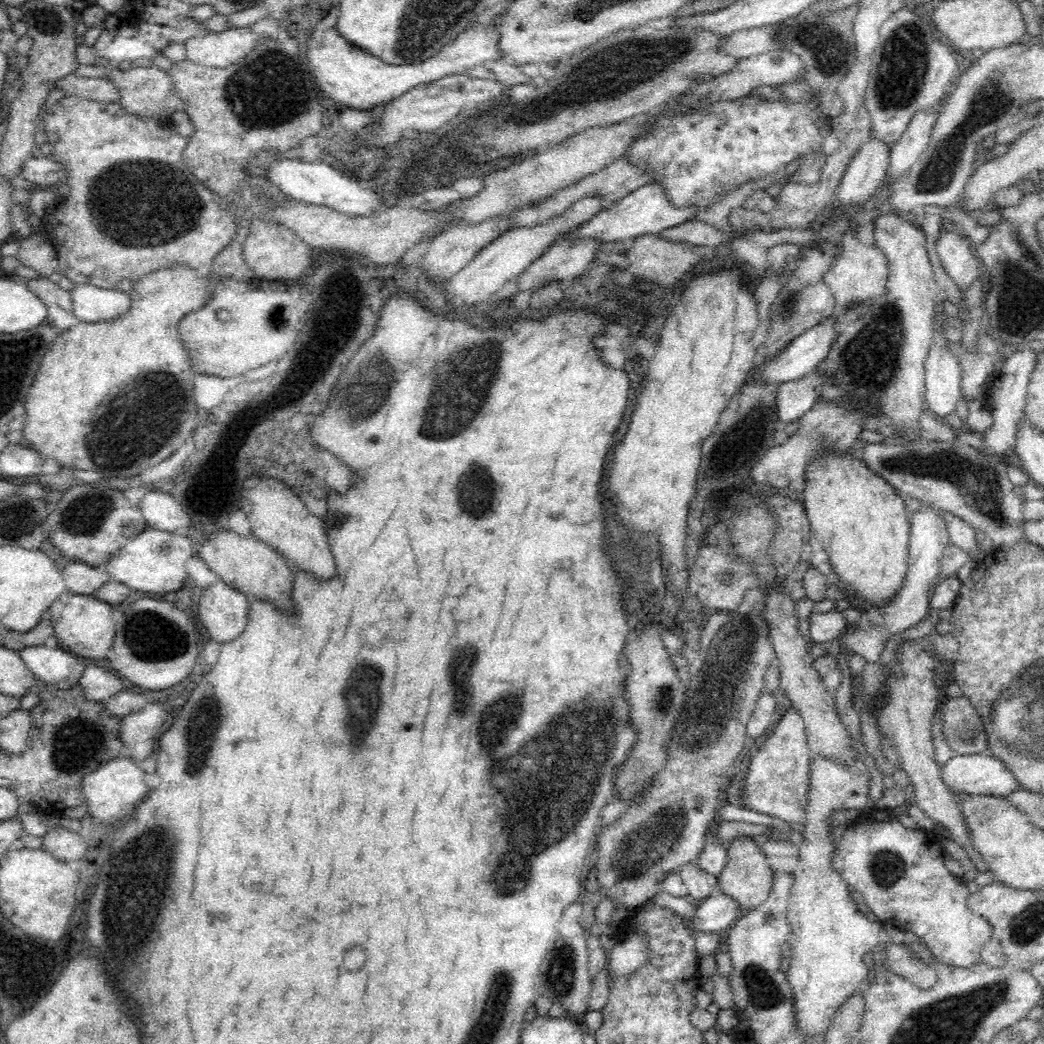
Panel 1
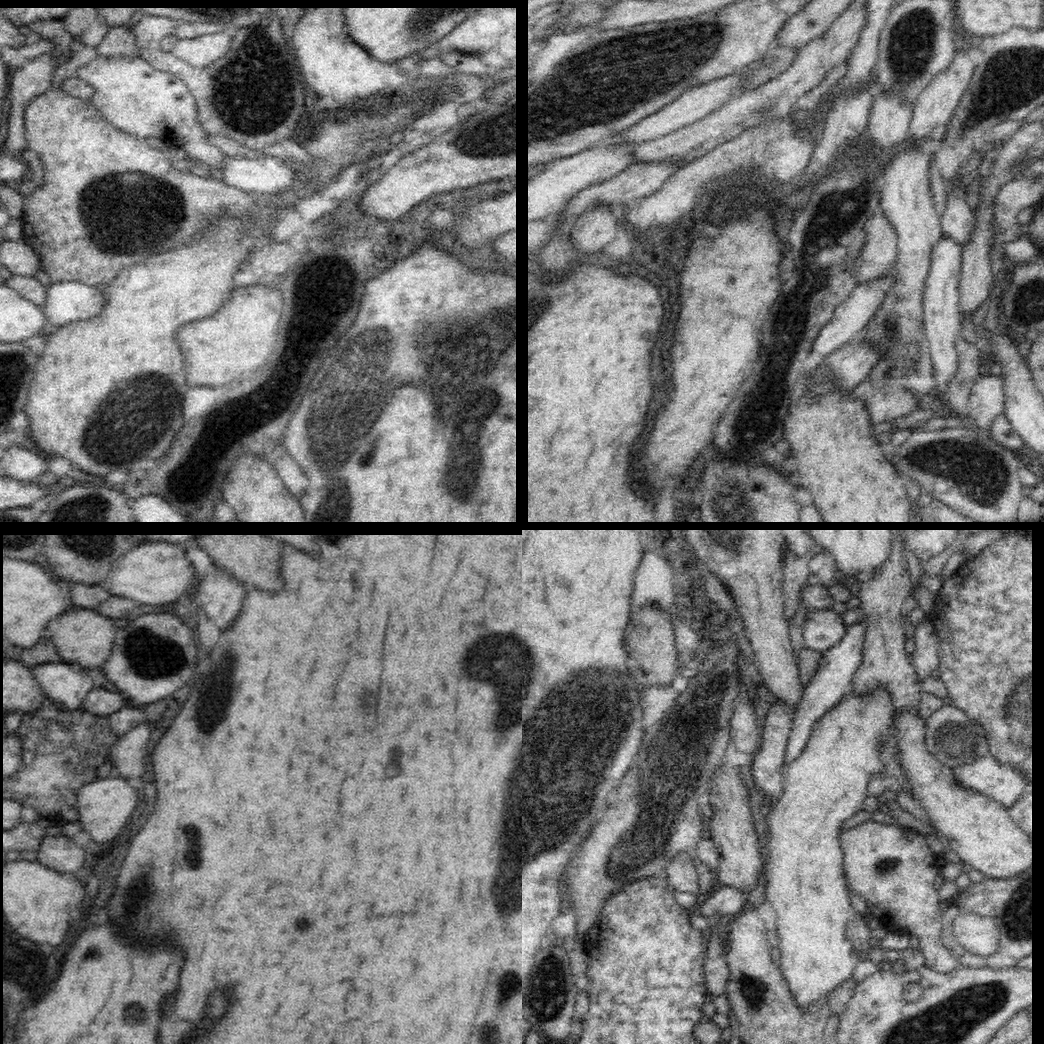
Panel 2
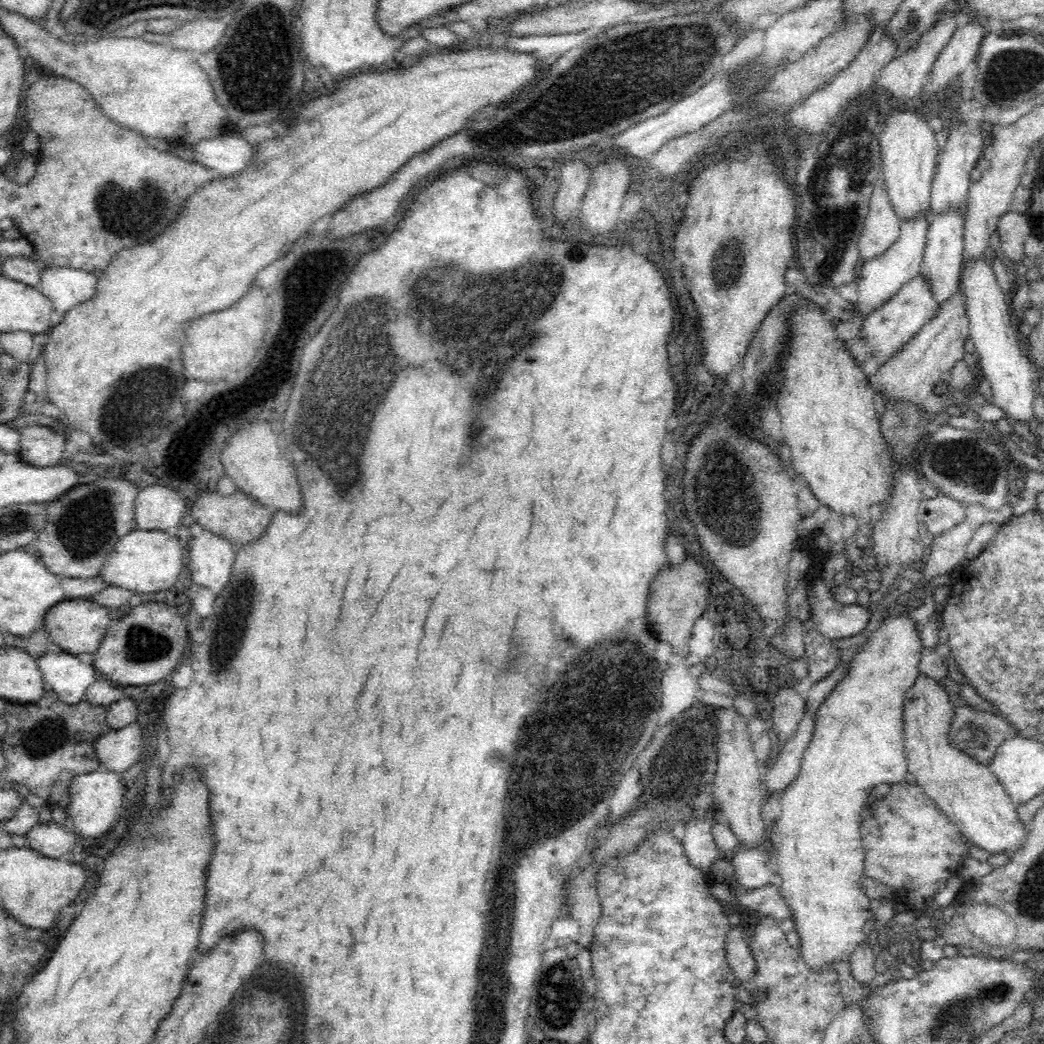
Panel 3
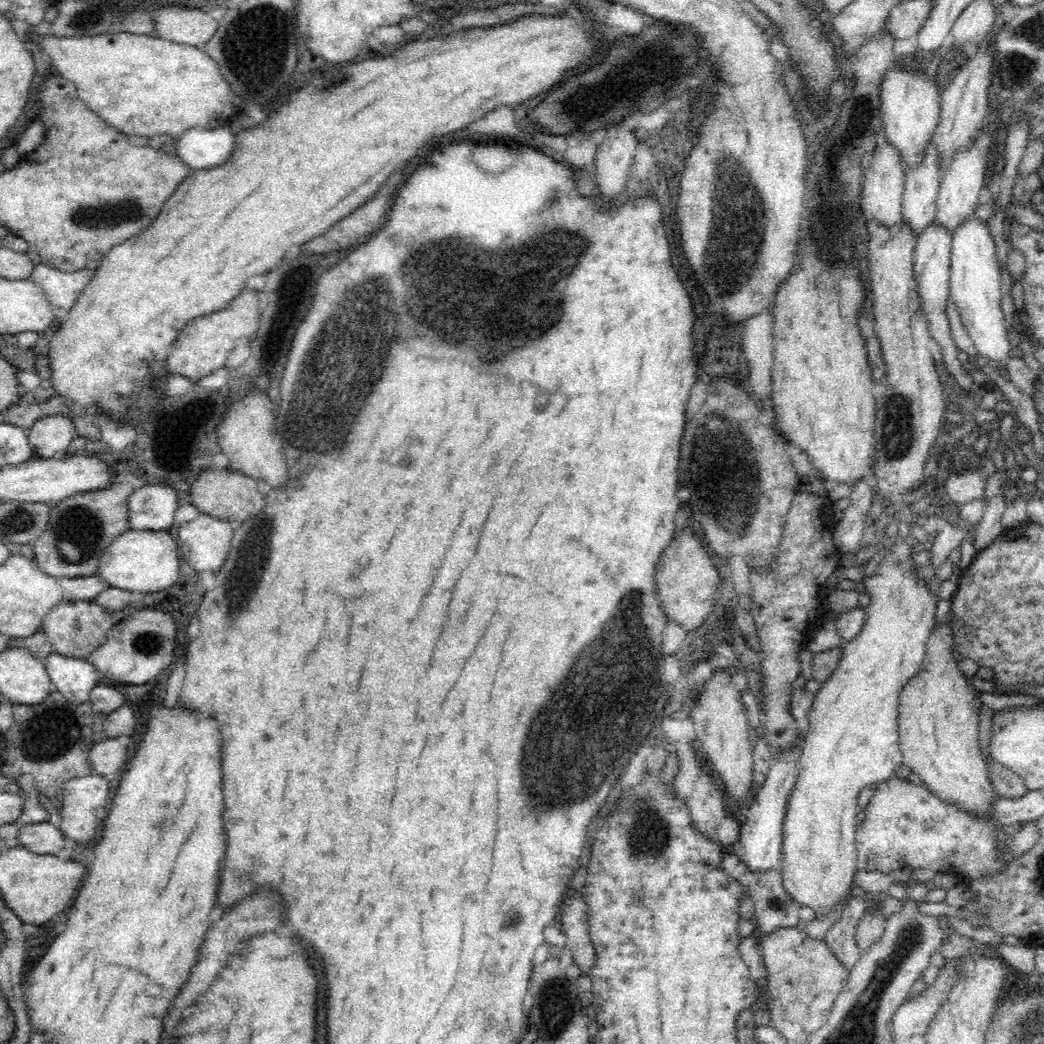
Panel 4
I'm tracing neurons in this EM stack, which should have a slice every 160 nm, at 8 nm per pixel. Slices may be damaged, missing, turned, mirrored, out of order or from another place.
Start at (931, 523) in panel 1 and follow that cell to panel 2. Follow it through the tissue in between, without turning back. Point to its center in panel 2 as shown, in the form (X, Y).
(833, 681)

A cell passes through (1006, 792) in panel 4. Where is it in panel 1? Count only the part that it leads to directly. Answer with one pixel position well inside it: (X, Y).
(963, 728)

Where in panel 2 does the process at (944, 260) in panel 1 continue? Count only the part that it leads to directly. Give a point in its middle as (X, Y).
(957, 220)

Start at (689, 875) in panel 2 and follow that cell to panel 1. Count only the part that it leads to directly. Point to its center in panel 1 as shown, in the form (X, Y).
(699, 885)

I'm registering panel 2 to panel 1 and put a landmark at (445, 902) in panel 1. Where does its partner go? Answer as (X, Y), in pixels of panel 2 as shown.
(447, 914)

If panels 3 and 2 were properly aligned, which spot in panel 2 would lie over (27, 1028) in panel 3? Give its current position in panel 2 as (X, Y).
(29, 1040)

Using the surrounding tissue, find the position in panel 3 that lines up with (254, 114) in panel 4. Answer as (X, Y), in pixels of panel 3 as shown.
(254, 114)

